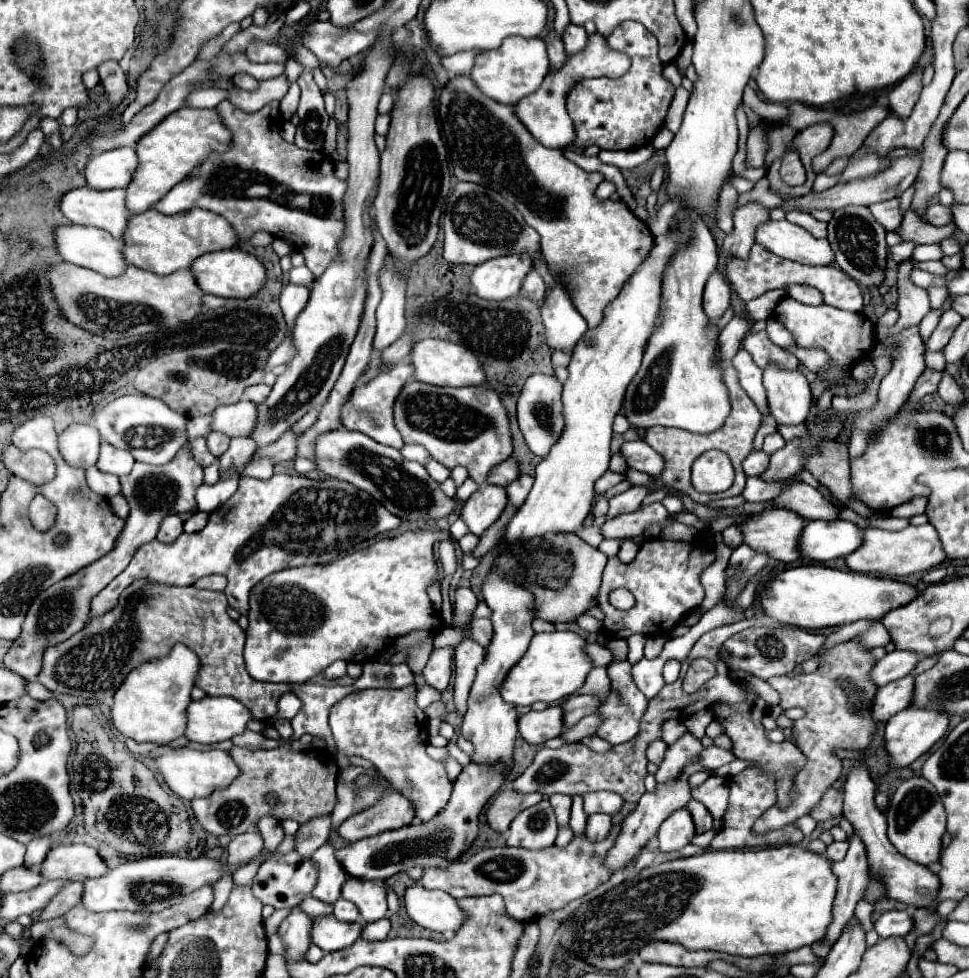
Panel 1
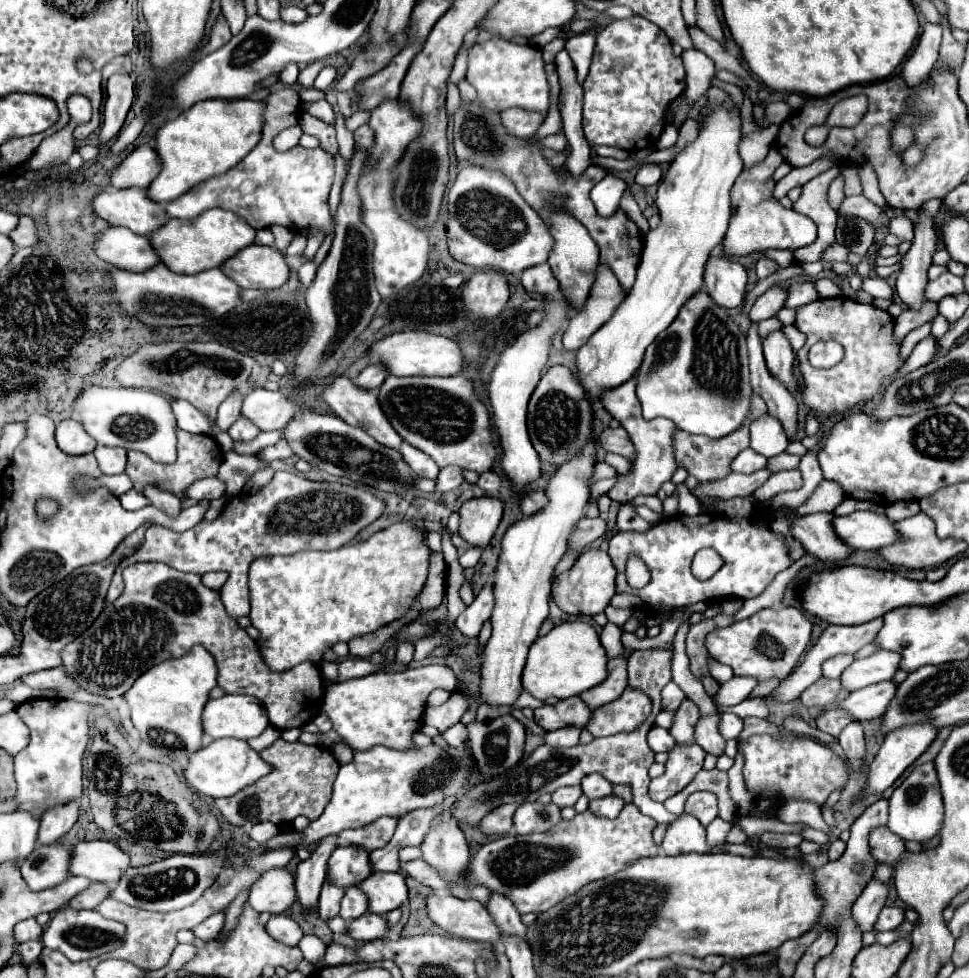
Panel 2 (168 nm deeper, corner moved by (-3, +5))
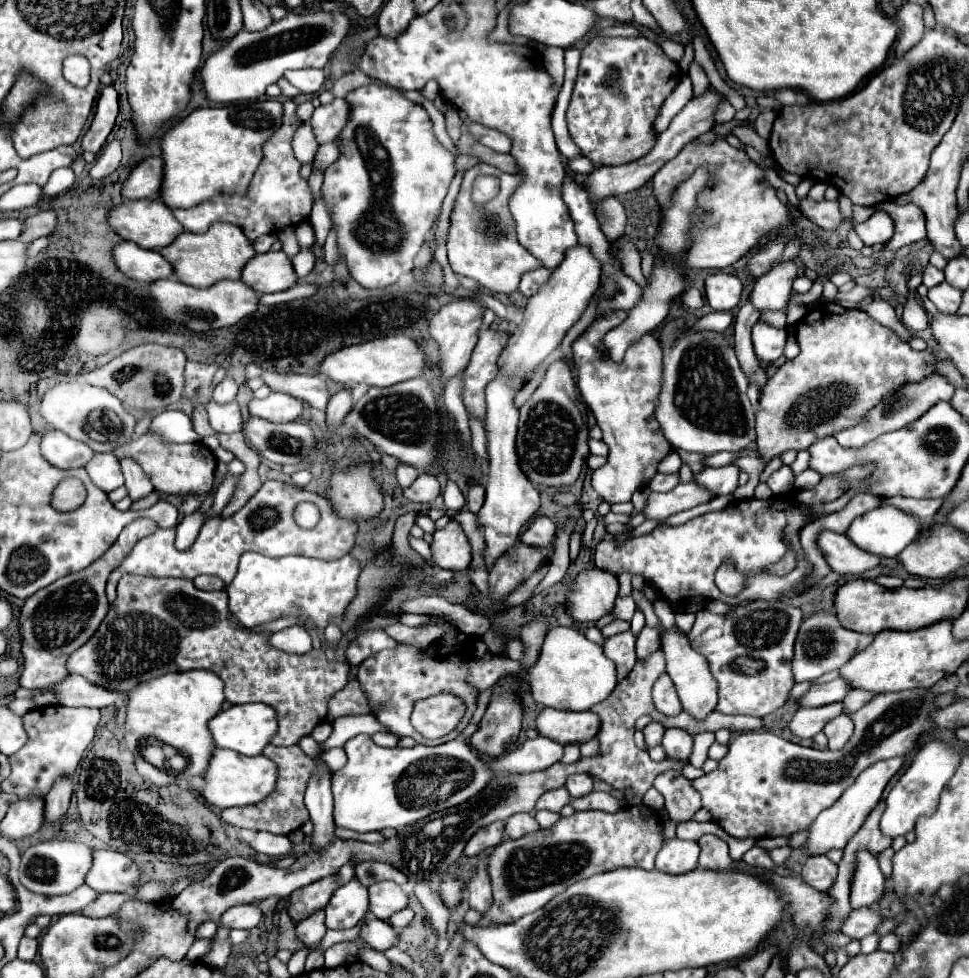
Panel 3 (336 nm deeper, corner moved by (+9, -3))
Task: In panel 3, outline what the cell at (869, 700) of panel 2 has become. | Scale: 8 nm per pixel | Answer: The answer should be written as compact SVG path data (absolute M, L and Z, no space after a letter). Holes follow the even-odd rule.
M835 702L821 708L799 708L789 722L789 730L797 738L813 738L823 730L823 726L843 712L843 702Z

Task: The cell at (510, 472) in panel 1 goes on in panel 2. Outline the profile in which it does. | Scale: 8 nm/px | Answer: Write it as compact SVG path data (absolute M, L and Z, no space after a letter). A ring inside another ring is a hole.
M489 470L489 472L483 472L483 474L479 476L477 486L479 486L479 488L483 488L487 494L495 494L495 492L499 492L501 482L503 482L503 478L501 478L497 472Z

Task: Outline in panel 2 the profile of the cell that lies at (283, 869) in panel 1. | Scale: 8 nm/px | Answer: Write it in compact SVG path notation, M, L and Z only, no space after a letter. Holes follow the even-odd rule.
M287 868L263 872L251 886L249 900L257 912L283 914L295 902L295 874Z

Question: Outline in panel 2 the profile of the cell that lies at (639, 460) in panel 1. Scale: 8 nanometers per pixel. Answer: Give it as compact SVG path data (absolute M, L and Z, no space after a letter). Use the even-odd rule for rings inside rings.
M607 428L599 434L599 444L613 454L621 454L629 460L635 458L635 446L623 428Z

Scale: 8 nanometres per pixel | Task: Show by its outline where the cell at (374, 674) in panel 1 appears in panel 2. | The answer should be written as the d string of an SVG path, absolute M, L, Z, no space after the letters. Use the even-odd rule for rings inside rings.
M401 642L397 644L397 656L395 656L395 664L397 666L409 666L411 660L413 660L413 652L415 652L415 646L411 642Z

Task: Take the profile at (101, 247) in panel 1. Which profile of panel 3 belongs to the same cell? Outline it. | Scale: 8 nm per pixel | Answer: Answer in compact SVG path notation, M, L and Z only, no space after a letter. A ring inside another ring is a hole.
M121 242L115 246L113 256L119 270L137 282L151 284L163 278L175 278L175 270L171 270L171 262L167 262L167 258L163 258L157 250L145 250L135 242Z

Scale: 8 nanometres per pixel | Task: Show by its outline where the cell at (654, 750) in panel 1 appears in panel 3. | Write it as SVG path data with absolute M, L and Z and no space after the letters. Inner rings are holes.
M649 722L643 730L645 734L645 742L647 742L647 748L653 748L657 744L661 744L661 738L663 738L663 732L665 732L665 726L659 724L659 722Z

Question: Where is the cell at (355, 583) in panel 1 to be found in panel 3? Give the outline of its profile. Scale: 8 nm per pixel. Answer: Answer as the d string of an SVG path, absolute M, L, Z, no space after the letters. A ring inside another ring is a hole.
M245 552L239 562L237 576L227 586L229 610L243 626L259 626L281 616L305 614L313 624L305 628L325 628L329 622L341 622L349 602L357 594L359 562L351 554L335 562L321 562L305 556L267 558L255 552Z

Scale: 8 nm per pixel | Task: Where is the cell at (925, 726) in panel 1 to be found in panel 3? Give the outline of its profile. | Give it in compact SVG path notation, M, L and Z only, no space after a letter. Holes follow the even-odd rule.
M897 756L891 760L877 762L877 764L869 766L867 770L863 770L863 774L859 774L855 784L845 790L845 794L839 798L839 802L835 802L835 806L831 806L829 810L823 810L823 814L819 814L819 818L811 824L811 830L809 830L809 836L805 842L807 856L823 856L829 850L845 850L847 842L853 838L853 834L859 830L859 826L867 820L869 812L881 800L881 794L883 794L887 782L899 772L901 764L903 764L903 758Z

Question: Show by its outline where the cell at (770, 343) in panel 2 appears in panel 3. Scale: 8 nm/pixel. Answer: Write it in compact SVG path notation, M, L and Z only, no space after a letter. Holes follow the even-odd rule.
M763 320L753 326L753 346L759 360L775 362L785 348L787 342L787 328L775 328Z

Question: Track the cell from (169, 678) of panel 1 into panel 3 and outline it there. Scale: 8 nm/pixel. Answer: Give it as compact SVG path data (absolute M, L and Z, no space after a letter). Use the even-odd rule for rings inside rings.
M211 670L169 672L149 682L143 682L129 694L125 744L133 754L137 754L139 740L153 736L189 758L189 768L185 768L187 778L189 774L203 776L207 772L207 762L211 760L211 754L215 750L215 742L211 738L207 722L223 710L223 702L223 680Z

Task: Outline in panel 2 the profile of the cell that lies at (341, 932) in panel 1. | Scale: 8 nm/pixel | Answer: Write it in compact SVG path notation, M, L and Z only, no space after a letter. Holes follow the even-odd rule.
M365 912L363 916L359 916L347 924L347 934L359 942L383 938L387 934L387 922L383 916Z

